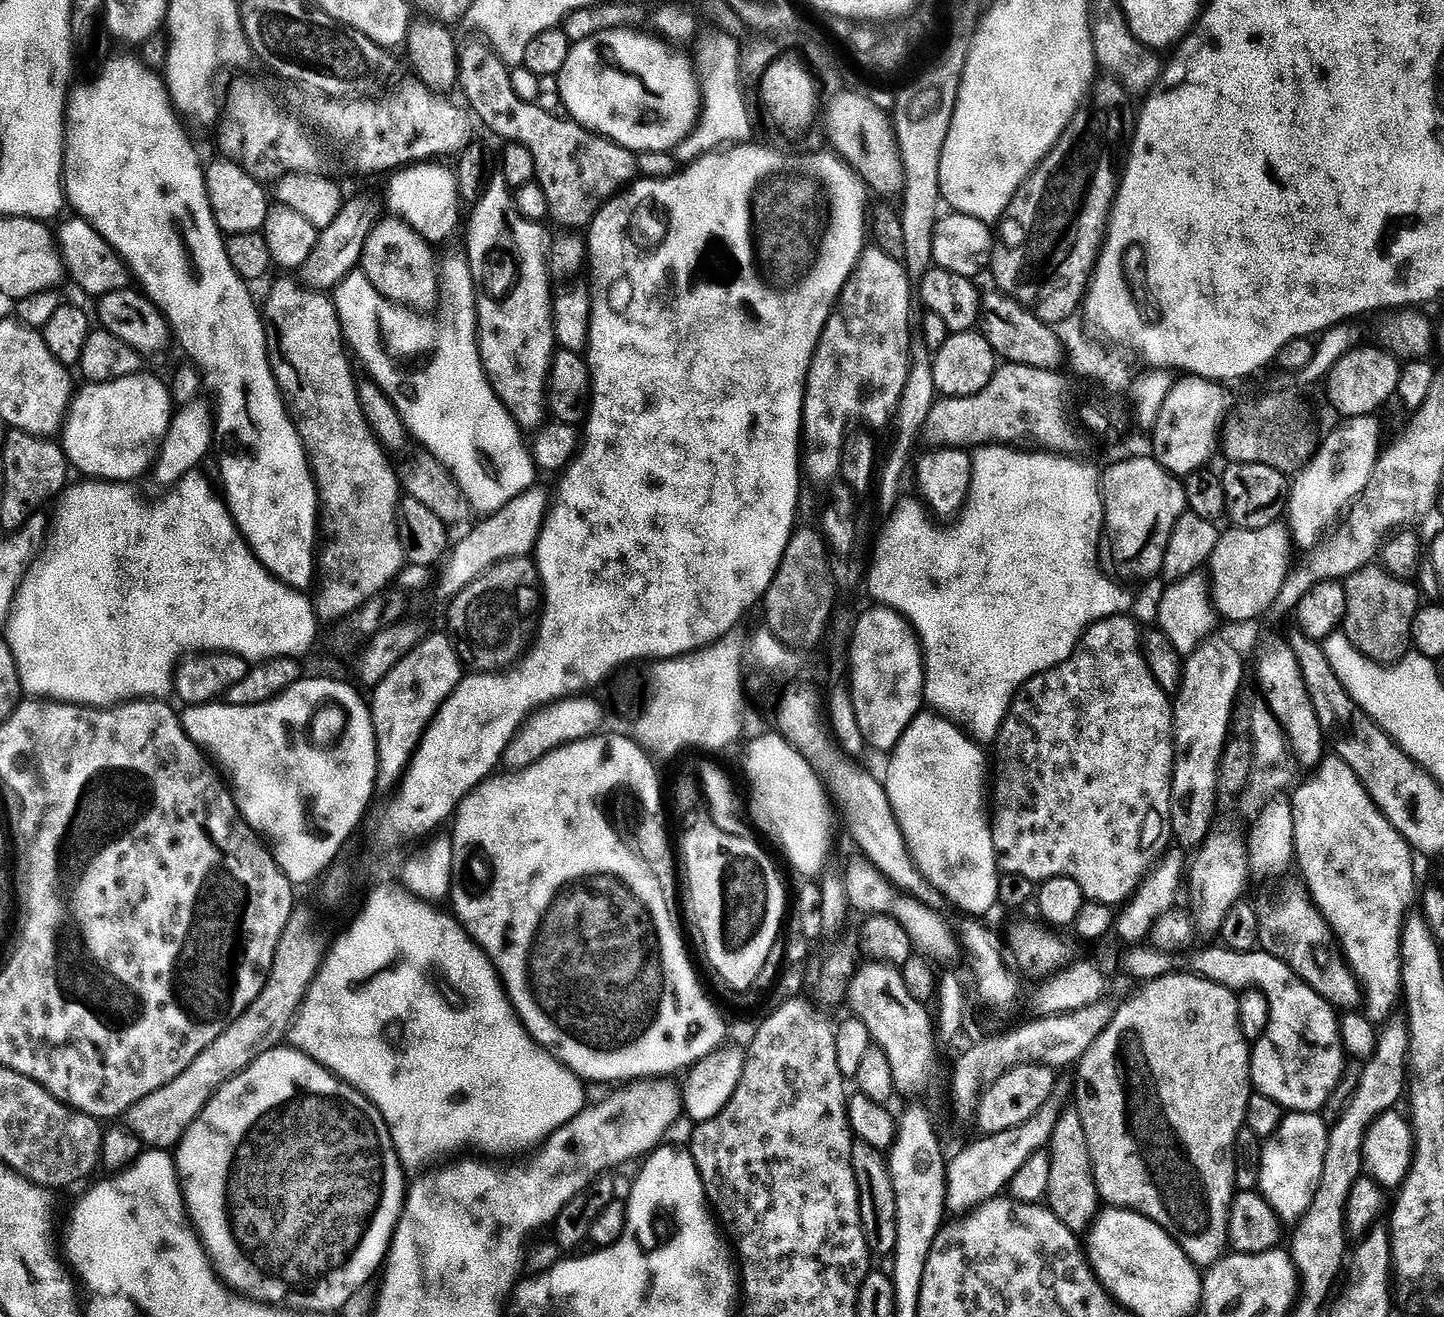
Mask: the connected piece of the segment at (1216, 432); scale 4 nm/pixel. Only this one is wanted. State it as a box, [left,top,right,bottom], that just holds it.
[1152,374,1228,478]

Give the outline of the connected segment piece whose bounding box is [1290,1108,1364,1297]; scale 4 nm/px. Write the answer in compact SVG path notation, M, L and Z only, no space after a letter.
M1345 1108L1339 1119L1331 1125L1320 1188L1303 1220L1295 1227L1296 1234L1292 1238L1292 1248L1290 1247L1292 1262L1298 1273L1298 1290L1306 1290L1306 1294L1310 1290L1312 1294L1325 1292L1329 1297L1333 1295L1340 1267L1344 1264L1344 1251L1348 1248L1348 1199L1352 1197L1353 1186L1361 1179L1363 1155L1364 1140L1360 1137L1360 1128L1356 1128L1356 1112Z

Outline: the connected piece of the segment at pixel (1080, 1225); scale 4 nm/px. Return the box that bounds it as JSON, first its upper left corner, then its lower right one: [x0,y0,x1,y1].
[1046,1107,1101,1233]

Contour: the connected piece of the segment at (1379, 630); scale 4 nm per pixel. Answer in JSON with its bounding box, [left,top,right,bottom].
[1343,566,1422,664]

